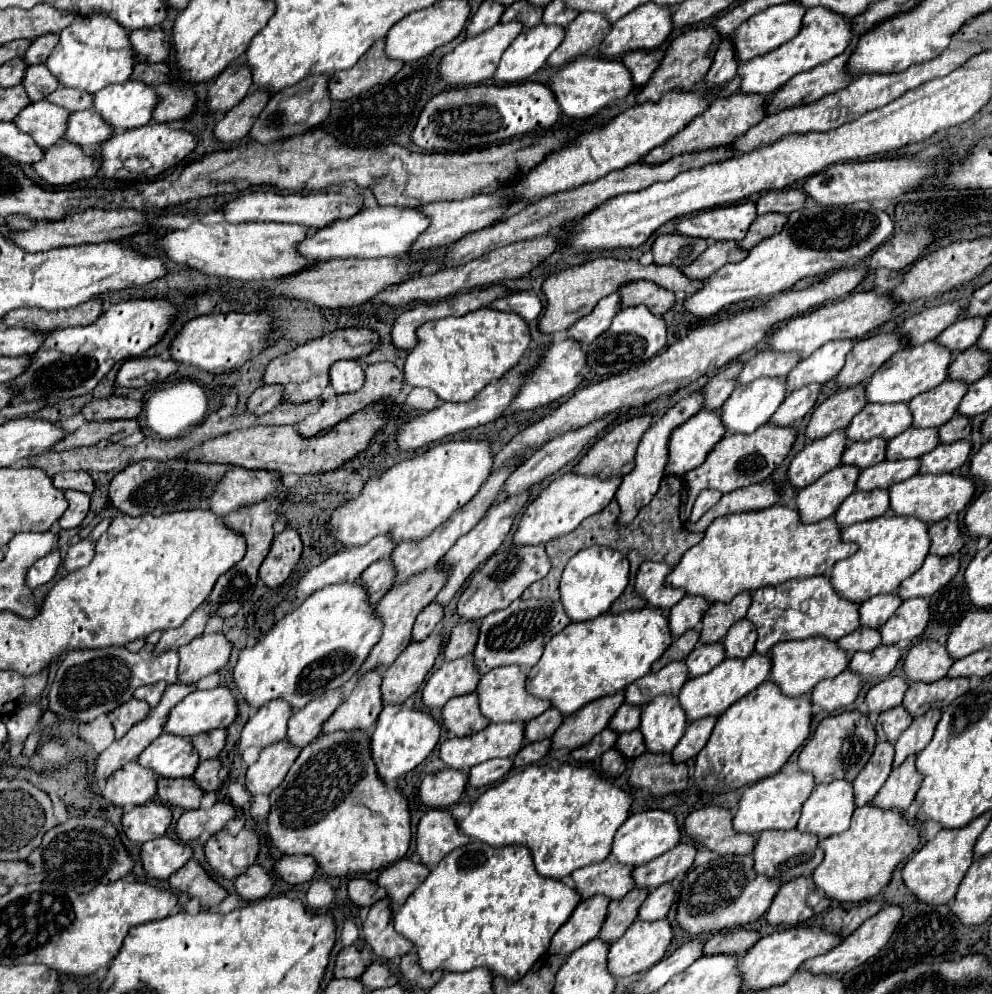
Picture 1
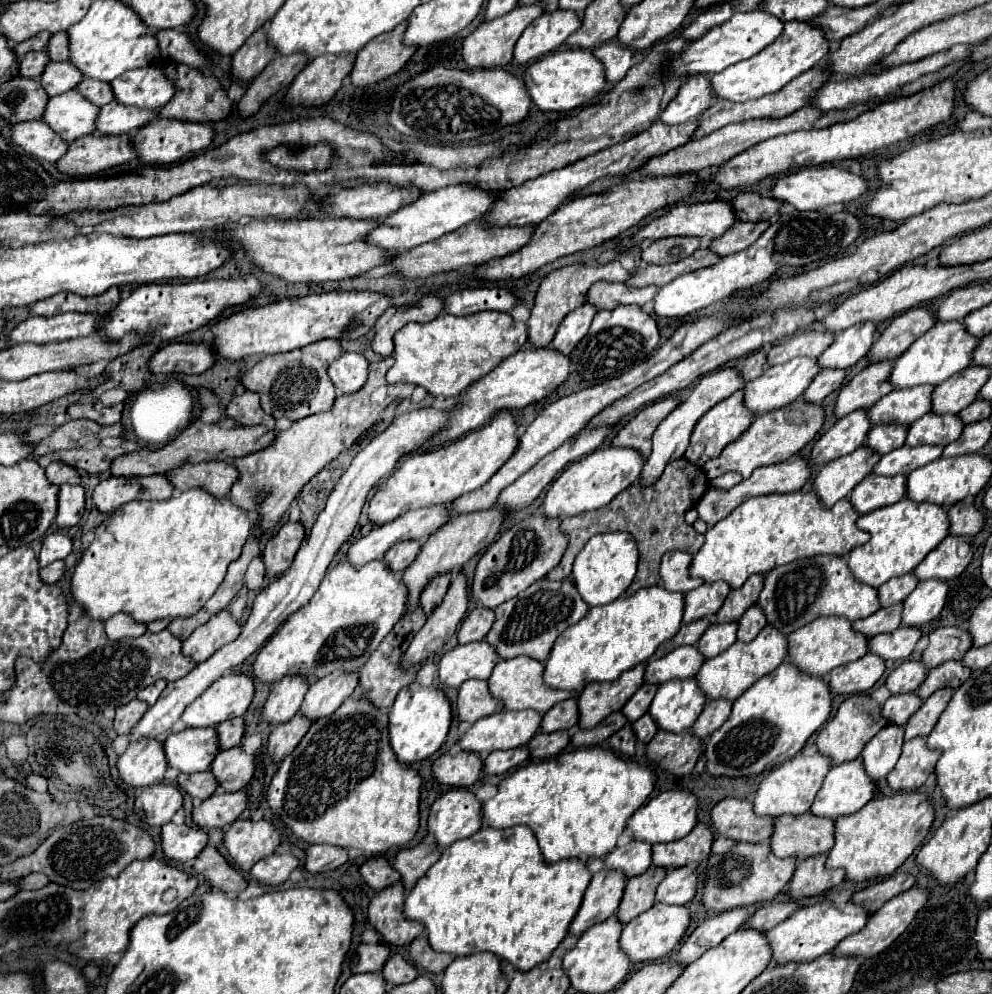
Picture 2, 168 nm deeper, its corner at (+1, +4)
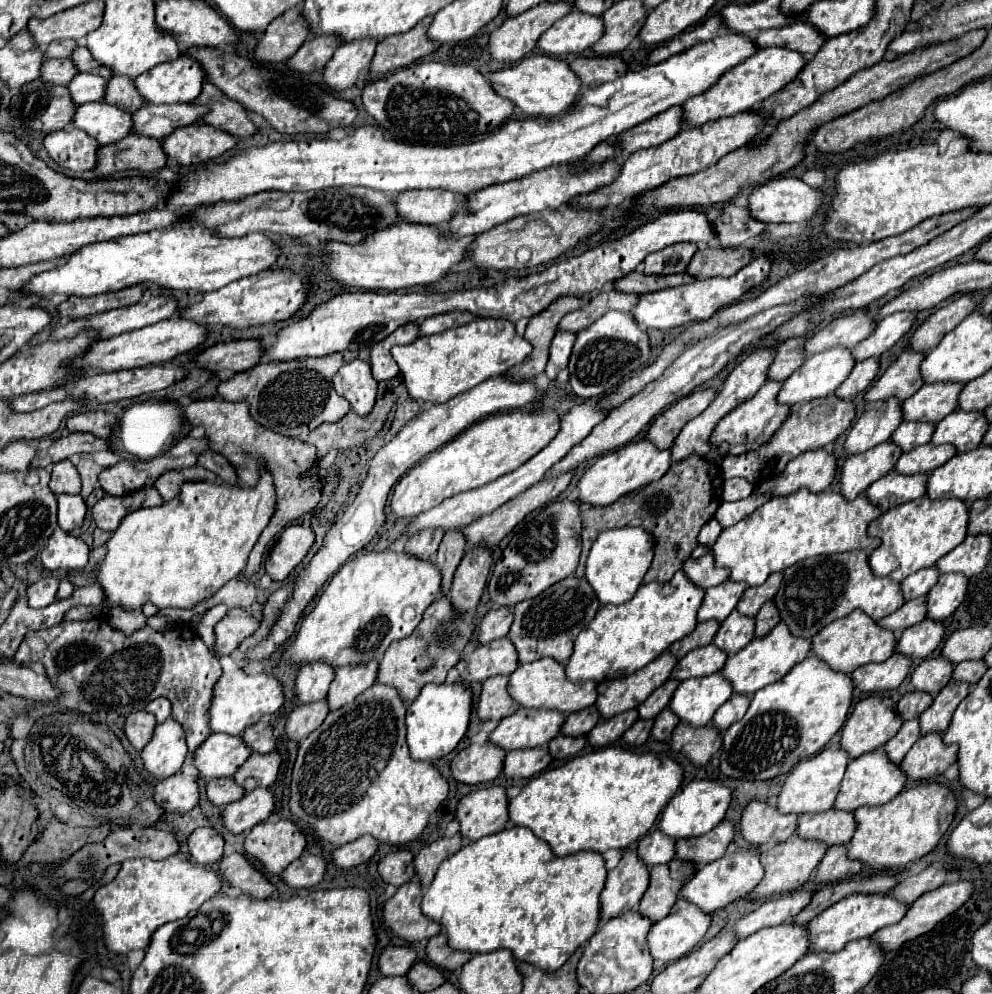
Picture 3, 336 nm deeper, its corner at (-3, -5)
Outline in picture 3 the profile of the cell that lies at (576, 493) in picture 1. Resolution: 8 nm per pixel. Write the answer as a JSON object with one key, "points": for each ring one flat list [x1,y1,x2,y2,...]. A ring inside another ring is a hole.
{"points":[[640,439,636,443,628,443,616,451,610,451,594,461,594,465,582,475,578,481,580,503,590,505,610,505,624,493,630,493,632,489,638,489,640,485,648,485,656,479,660,479,672,465,672,451,670,449,658,449,652,441]]}

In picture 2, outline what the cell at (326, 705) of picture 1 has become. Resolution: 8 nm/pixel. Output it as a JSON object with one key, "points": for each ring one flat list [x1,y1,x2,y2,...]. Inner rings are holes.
{"points":[[332,672,332,676,324,676,324,680,318,680,308,688,306,698,300,706,300,714,310,722,322,716,330,716,336,708,342,706,342,702,350,694,354,694,356,686,358,686,356,674]]}

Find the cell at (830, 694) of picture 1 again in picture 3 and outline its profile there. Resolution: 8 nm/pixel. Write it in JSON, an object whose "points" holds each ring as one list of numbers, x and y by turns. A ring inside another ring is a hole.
{"points":[[896,653,888,661,862,665,860,669,856,669,852,673,852,681,854,681,856,689,860,689,864,693,878,693,878,691,886,691,886,689,896,689,906,679,910,665,912,665,910,657]]}

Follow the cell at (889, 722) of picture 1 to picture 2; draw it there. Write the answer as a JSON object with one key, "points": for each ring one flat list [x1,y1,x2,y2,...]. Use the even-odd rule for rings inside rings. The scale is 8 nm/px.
{"points":[[912,692,912,694,900,694,900,696,890,696,884,706,882,706,882,716,896,726,904,726,908,718,920,708,922,700]]}

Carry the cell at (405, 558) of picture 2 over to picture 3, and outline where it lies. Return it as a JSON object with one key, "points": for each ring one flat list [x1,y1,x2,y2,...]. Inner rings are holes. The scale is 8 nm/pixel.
{"points":[[422,529,418,533,414,533,412,537,408,537,406,541,406,551,418,557,432,557,438,551,438,545,442,541,444,531,442,529]]}

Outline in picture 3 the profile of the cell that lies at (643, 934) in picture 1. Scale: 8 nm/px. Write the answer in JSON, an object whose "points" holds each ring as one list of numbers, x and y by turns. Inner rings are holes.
{"points":[[676,901,672,911,652,925,648,947,654,961,670,963,688,955,706,935,712,917,690,901]]}

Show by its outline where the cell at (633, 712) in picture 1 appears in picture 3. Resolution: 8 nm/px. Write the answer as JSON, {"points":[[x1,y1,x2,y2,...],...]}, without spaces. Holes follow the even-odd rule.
{"points":[[668,679,664,685,660,685,640,707,638,707,638,713,640,713,640,719,654,719,672,699,676,687,680,685,680,681,676,679]]}

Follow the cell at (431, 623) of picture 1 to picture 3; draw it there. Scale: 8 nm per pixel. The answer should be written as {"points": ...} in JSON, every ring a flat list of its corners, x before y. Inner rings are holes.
{"points":[[450,529,444,533,444,539,440,543,438,555,434,559,434,563,440,567,442,571,442,593,446,595,454,577,454,571,464,555,466,549,466,537,462,533,462,529]]}

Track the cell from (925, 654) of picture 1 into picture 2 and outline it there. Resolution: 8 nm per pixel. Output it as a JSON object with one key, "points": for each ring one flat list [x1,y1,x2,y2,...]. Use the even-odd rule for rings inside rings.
{"points":[[938,628,934,632,930,632,930,642,926,646,926,650,922,652,922,662,924,666,936,668,948,660,962,660,964,654,970,650,972,642,970,636,964,628]]}

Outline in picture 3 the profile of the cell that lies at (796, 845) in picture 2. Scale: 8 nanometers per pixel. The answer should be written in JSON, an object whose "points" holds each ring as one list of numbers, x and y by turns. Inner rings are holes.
{"points":[[830,809,824,813,804,813,798,819,796,835,804,839,816,839,832,845,844,845,852,839,856,831,856,819,850,811]]}

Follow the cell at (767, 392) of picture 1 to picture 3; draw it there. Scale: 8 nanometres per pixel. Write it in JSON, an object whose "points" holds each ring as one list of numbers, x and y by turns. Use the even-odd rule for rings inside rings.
{"points":[[832,347,822,353,816,353,816,355,808,357,806,363,784,381,784,387,778,393,778,401,788,403,788,405,796,405,802,401,812,401,816,397,826,397,828,393,832,393,840,387,840,383,850,375,854,365,856,365,856,359,854,359,852,351,846,347]]}

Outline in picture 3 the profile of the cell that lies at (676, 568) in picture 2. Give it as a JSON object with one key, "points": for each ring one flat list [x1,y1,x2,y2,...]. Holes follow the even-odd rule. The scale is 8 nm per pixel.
{"points":[[708,553,700,559,688,559,684,563,684,569,686,569,688,577,702,589,720,585,720,583,728,581,728,577,730,577,730,569,726,569,726,567,722,569,722,567,714,565,714,555,712,553]]}

